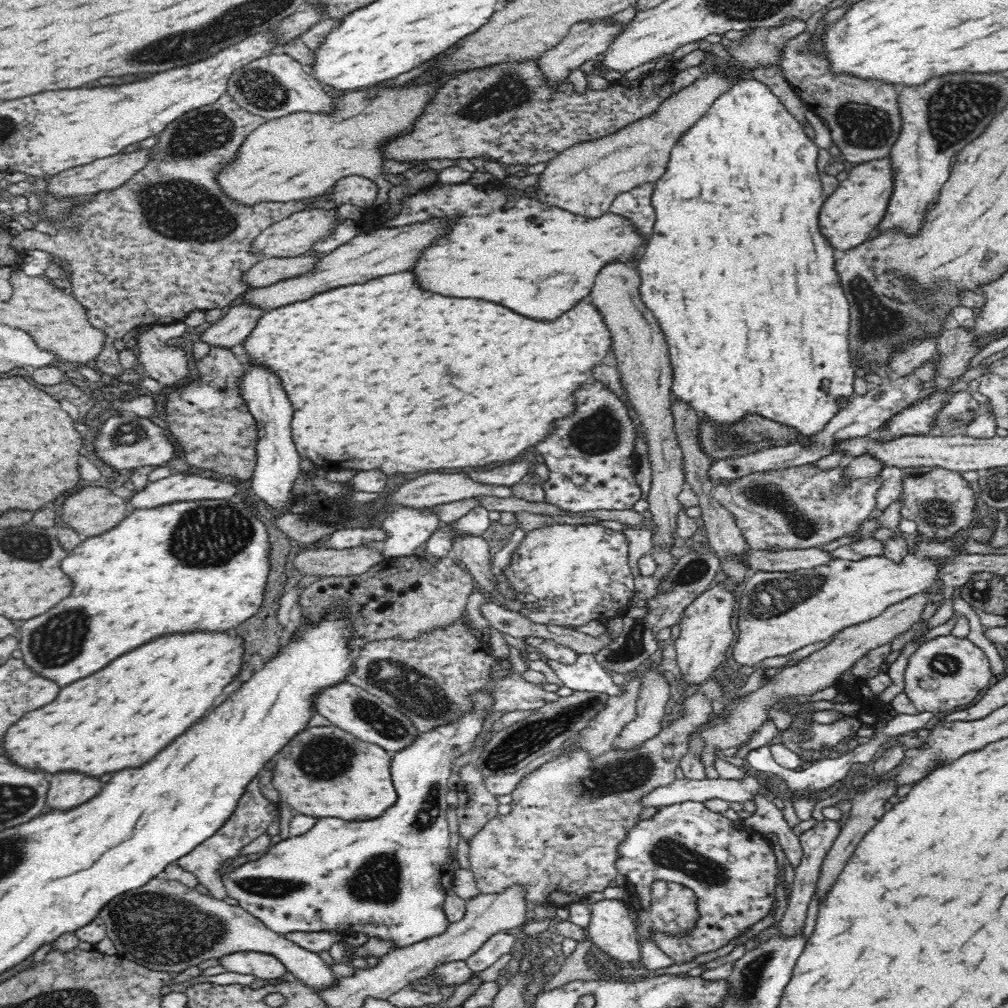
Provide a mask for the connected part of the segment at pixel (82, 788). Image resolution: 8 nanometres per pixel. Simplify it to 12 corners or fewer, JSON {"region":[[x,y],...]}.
{"region":[[82,772],[50,776],[48,806],[68,810],[102,788]]}

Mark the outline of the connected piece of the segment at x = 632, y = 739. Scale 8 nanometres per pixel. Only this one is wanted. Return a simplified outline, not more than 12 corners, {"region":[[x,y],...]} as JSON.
{"region":[[646,668],[637,716],[620,730],[614,750],[642,746],[661,730],[671,696],[662,672]]}

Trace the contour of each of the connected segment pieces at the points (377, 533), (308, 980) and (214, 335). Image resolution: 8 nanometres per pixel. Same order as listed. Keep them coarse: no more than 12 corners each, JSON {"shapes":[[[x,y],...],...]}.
{"shapes":[[[379,527],[334,530],[318,547],[349,549],[386,540]],[[154,877],[100,910],[117,955],[187,975],[254,951],[314,992],[325,955],[240,905]],[[233,303],[200,341],[232,348],[252,333],[268,311],[258,305]]]}

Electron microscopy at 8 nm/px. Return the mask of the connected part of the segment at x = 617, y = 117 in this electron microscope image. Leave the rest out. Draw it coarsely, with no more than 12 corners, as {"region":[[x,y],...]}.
{"region":[[535,60],[448,80],[384,160],[548,162],[672,94],[550,87]]}

